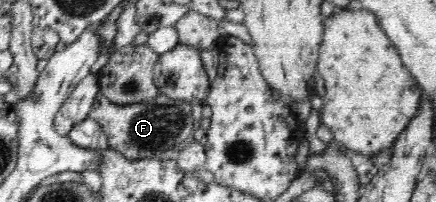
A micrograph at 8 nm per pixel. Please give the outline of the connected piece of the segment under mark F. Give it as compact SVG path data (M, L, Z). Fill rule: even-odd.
M101 92L89 100L89 116L96 120L107 137L108 148L125 155L129 159L147 159L150 155L169 150L192 137L192 103L172 99L170 96L157 95L135 104L119 105L111 103Z

